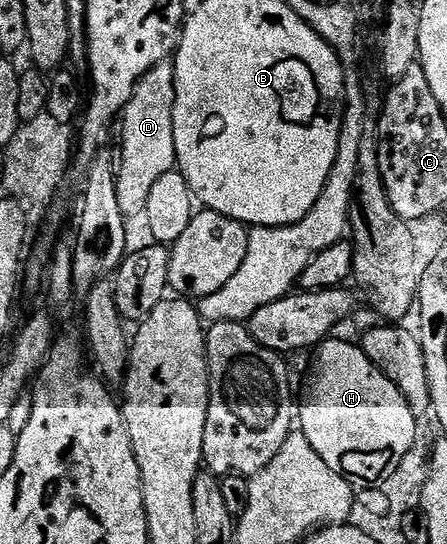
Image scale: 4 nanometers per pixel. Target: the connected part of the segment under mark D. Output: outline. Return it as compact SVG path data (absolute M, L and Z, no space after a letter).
M170 60L154 65L135 85L135 94L121 114L123 121L123 154L117 157L117 203L121 203L123 216L132 219L139 214L146 214L149 203L149 191L161 175L176 168L175 144L173 143L173 107L175 106L175 67Z

